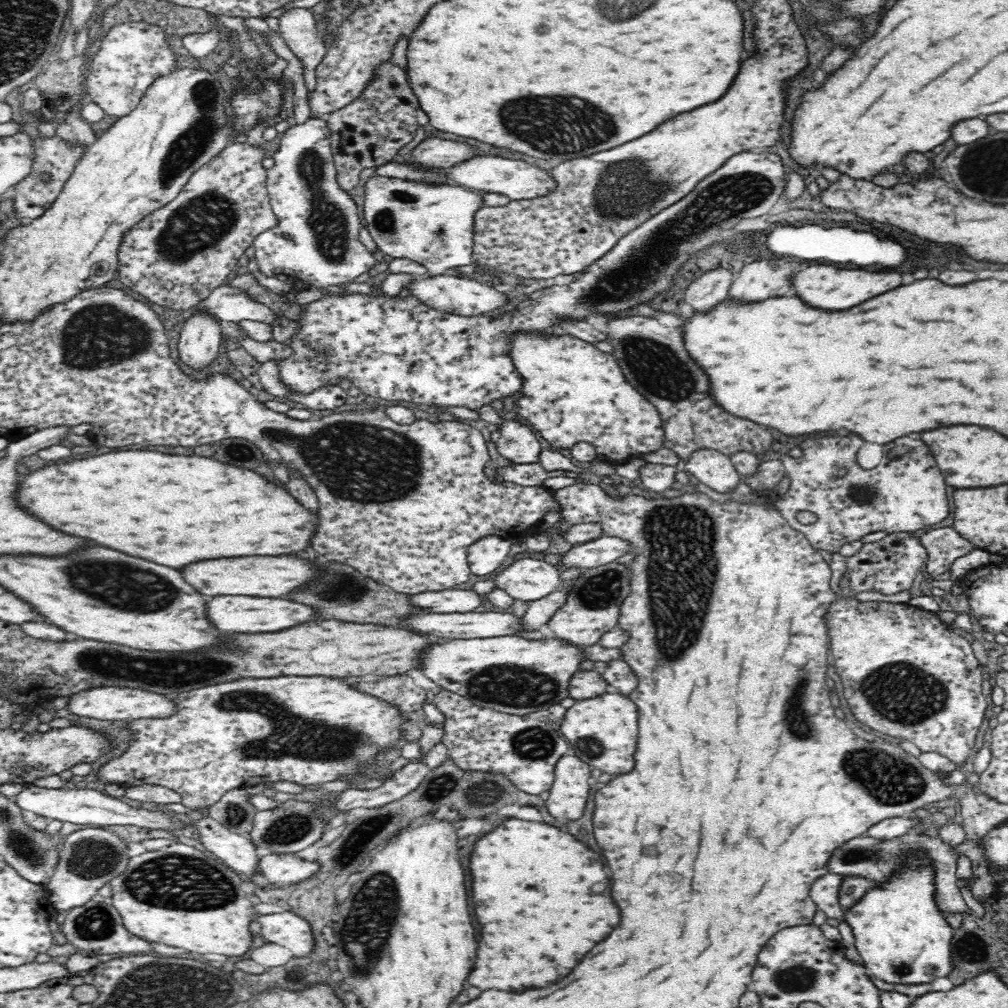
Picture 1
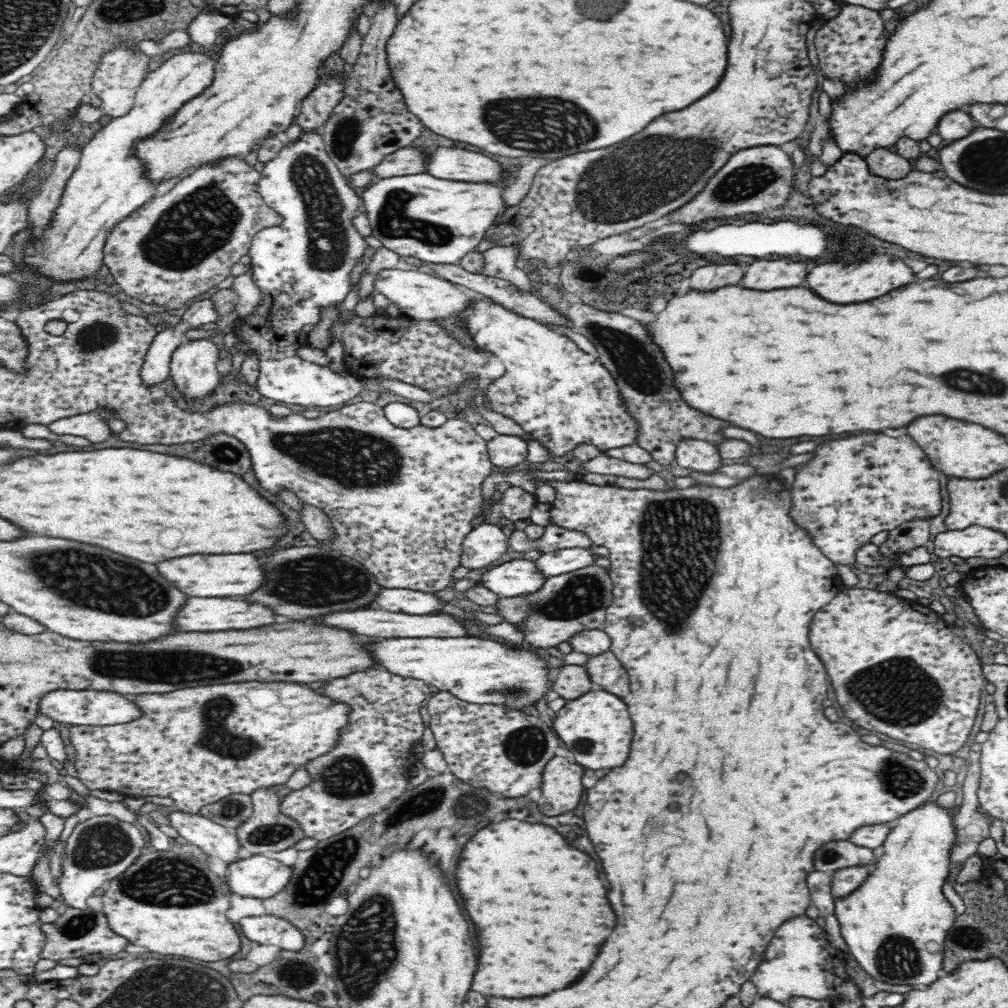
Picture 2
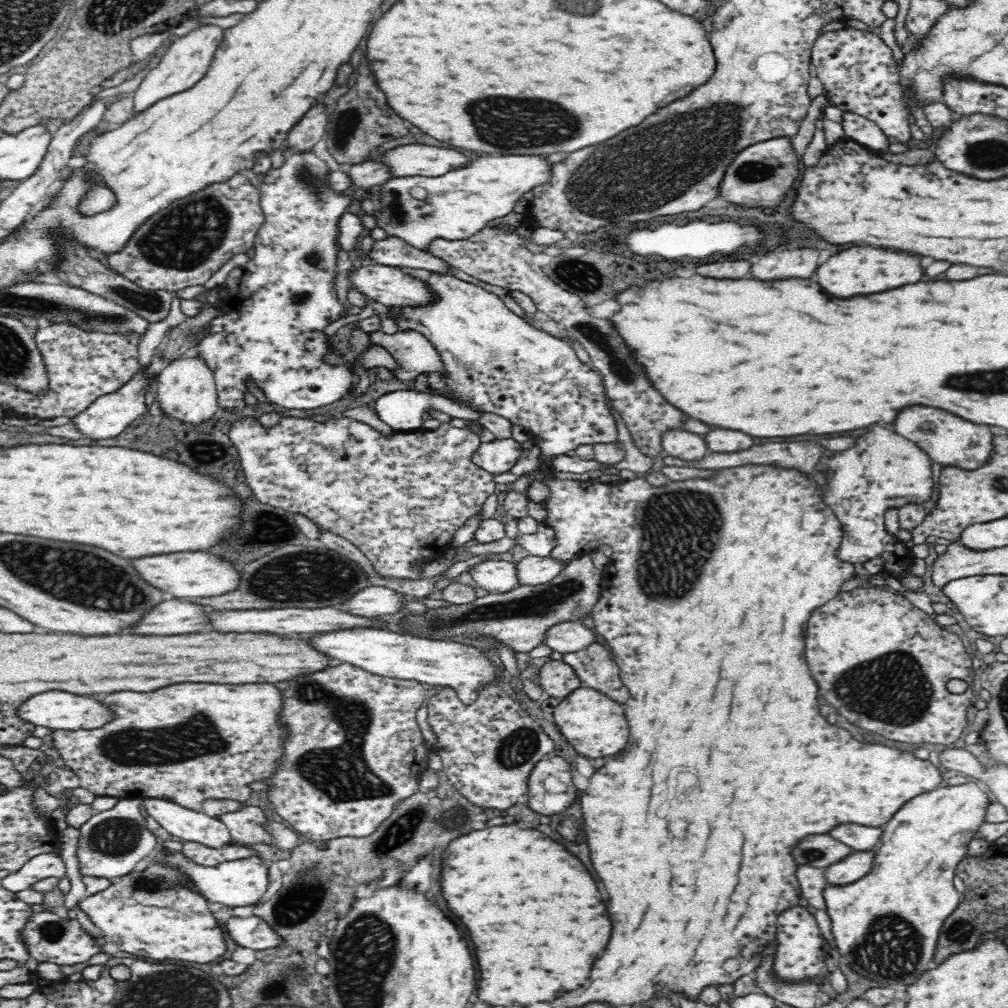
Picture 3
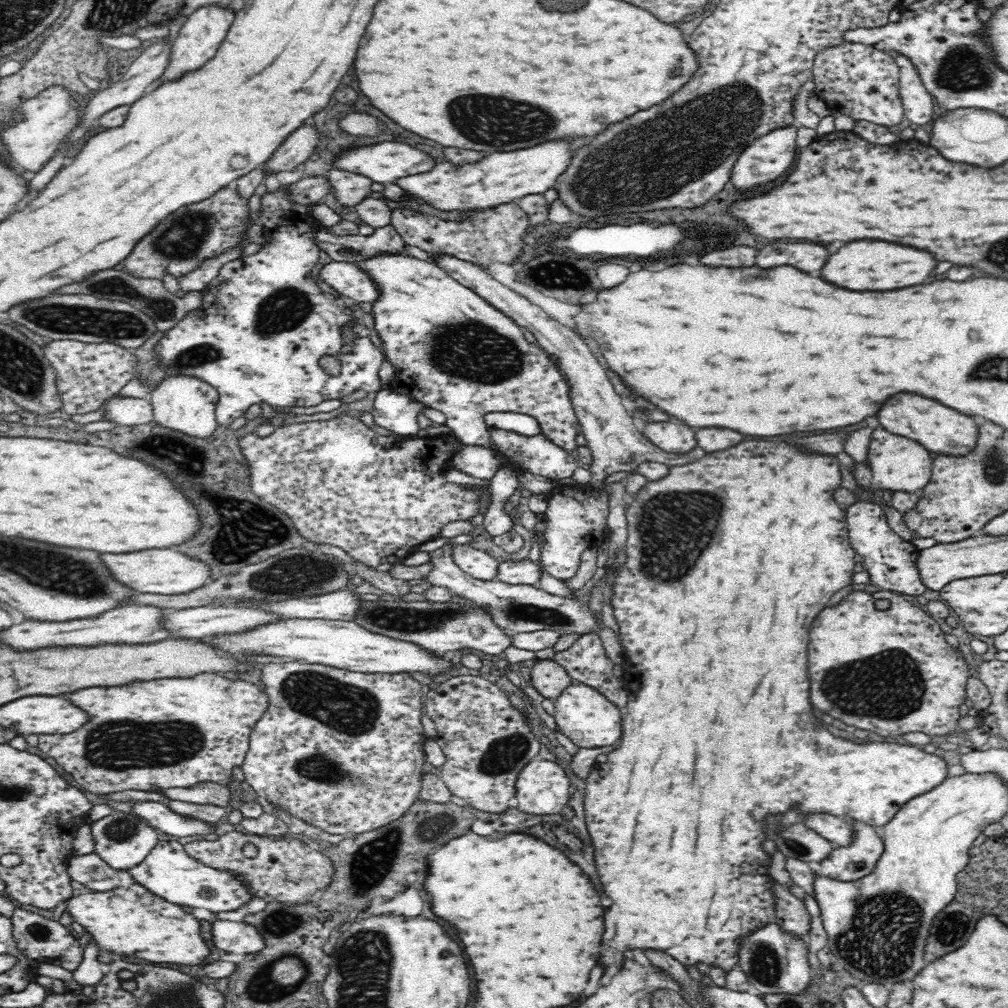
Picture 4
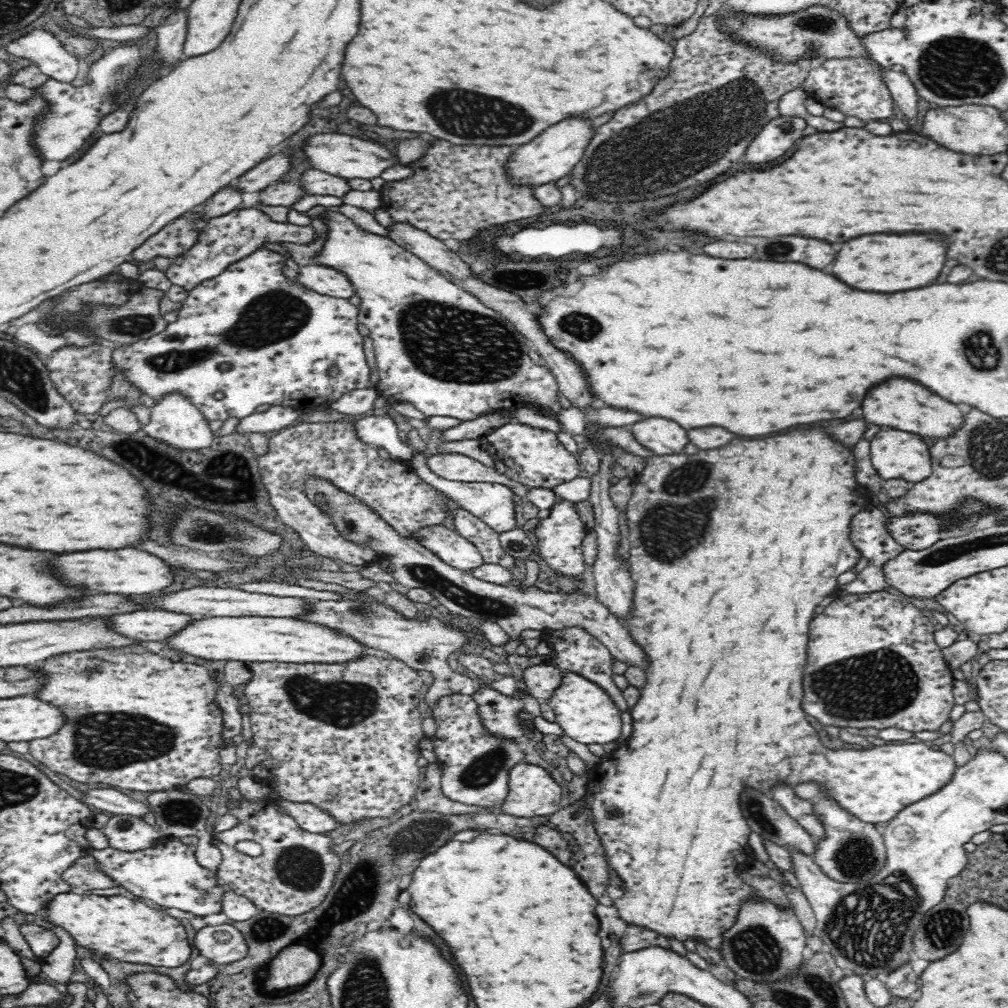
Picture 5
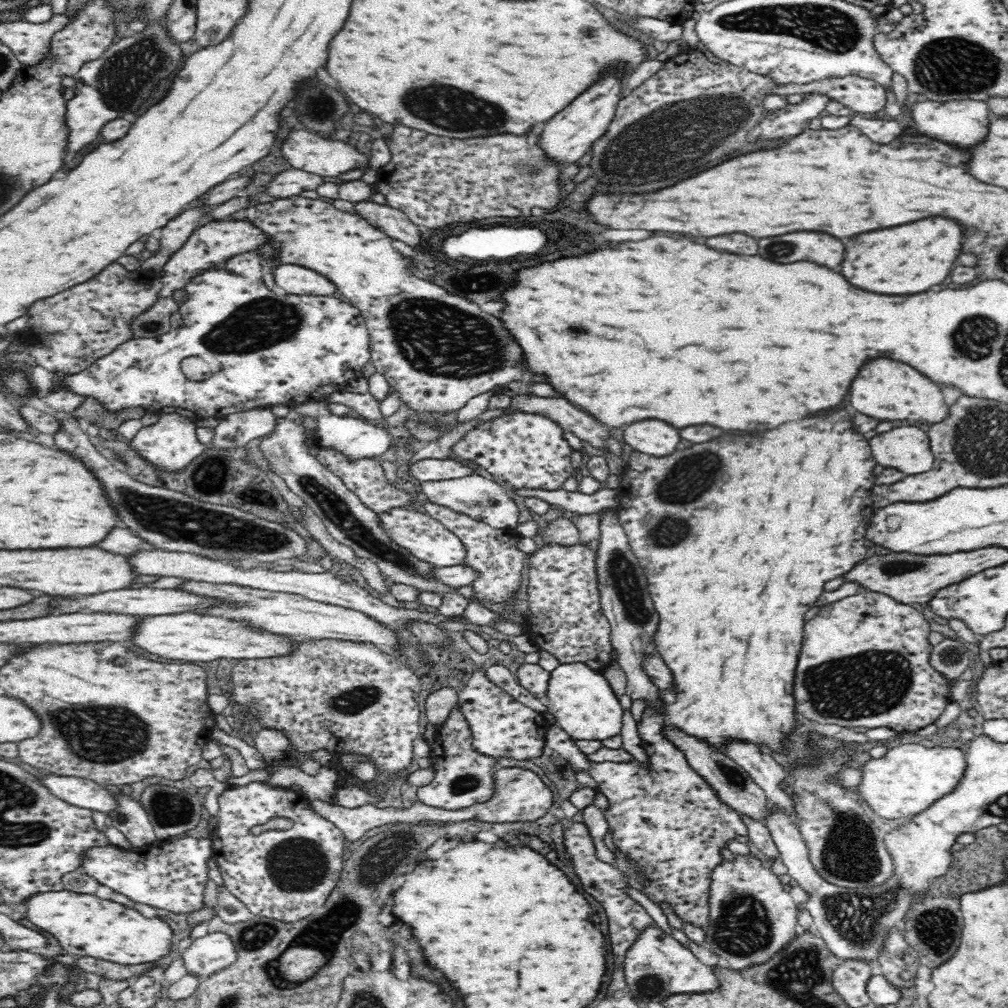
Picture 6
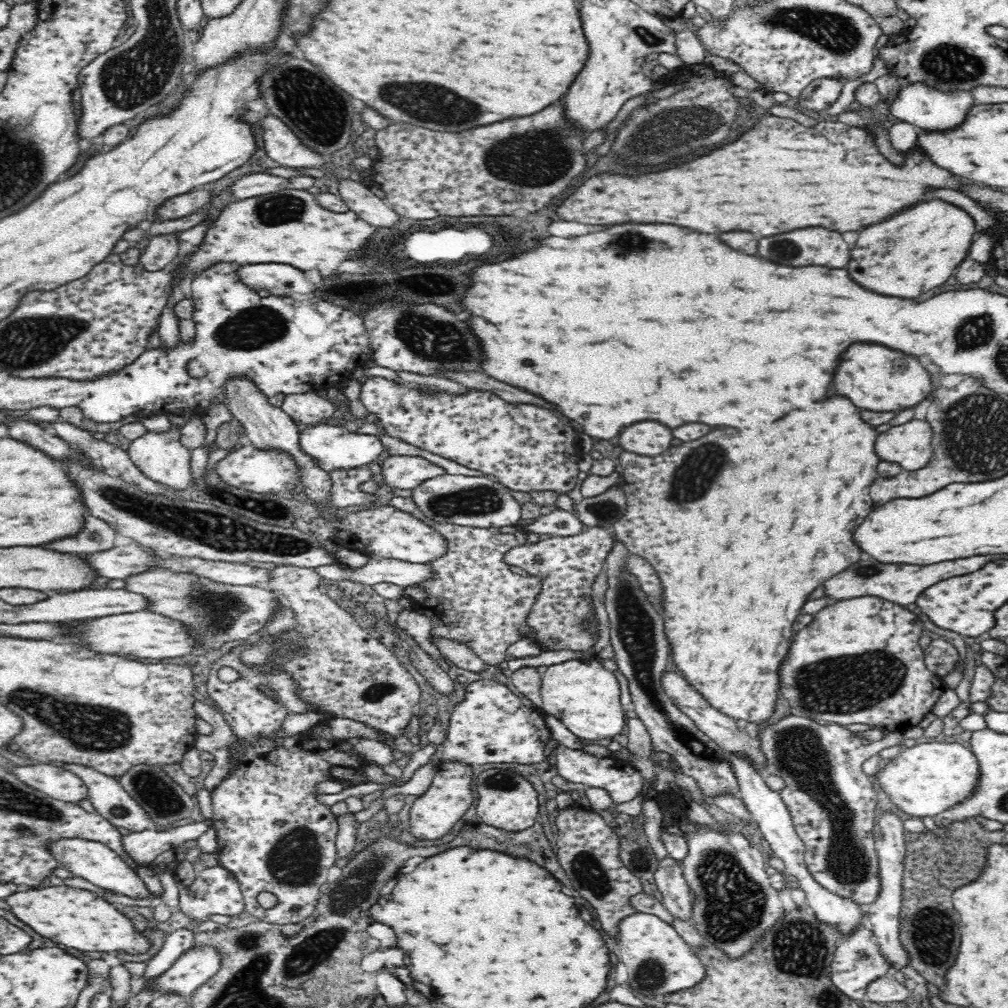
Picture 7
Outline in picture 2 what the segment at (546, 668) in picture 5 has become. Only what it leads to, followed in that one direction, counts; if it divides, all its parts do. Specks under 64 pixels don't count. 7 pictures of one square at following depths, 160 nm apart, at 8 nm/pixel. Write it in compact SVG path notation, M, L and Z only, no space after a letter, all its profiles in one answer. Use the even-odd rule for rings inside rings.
M566 663L560 666L560 672L550 684L552 690L566 701L596 689L582 665Z

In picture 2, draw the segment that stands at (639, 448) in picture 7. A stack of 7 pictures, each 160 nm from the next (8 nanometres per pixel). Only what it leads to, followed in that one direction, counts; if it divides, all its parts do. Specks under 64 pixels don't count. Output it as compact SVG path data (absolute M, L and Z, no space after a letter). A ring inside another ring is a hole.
M680 438L676 441L675 459L682 469L696 472L714 472L723 464L717 445L698 438Z

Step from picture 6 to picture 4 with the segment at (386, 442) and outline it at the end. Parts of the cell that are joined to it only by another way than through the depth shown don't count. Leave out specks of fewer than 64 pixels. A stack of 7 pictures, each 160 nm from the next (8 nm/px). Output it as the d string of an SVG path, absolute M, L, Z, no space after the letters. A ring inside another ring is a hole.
M390 388L377 391L372 410L373 423L390 432L414 437L418 432L416 419L424 404Z

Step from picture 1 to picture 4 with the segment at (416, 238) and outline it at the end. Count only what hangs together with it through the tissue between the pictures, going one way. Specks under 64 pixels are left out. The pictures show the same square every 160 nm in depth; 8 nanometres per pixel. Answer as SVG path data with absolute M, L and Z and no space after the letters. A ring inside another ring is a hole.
M550 140L544 144L536 144L530 148L522 148L520 150L511 150L510 152L499 152L489 154L477 163L460 165L454 167L452 163L444 160L437 163L428 172L420 172L420 174L408 174L402 178L396 178L395 184L402 187L407 195L419 197L425 200L427 204L431 204L438 210L471 210L474 208L488 208L488 206L496 206L502 202L518 201L528 194L543 194L550 188L555 188L556 181L561 174L571 165L574 150L570 148L572 140Z

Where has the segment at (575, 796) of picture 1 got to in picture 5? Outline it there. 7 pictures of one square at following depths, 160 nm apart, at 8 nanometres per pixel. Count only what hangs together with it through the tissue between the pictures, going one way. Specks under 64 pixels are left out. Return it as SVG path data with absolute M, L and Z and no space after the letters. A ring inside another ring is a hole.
M518 764L508 772L506 800L497 810L518 818L549 816L562 800L560 786L540 766Z

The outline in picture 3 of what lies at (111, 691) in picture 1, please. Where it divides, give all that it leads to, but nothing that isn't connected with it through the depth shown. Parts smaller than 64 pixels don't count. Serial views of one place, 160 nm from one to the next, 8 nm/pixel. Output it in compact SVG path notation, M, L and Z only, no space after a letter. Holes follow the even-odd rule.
M60 690L41 692L27 698L18 706L16 715L22 721L36 726L45 726L51 730L92 730L104 726L106 722L112 720L112 711L104 707L100 701L96 701L96 696L77 695Z

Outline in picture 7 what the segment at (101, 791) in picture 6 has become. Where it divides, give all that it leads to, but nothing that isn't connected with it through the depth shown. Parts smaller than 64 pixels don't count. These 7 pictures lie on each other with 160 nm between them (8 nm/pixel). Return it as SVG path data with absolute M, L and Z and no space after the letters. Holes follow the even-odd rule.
M50 764L14 766L10 773L27 786L62 802L77 803L88 797L87 787L70 767L57 768Z

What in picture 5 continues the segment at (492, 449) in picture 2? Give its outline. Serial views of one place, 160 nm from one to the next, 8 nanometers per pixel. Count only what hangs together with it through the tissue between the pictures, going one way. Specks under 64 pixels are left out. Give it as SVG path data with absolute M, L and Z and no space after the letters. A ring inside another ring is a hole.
M441 453L427 458L428 469L439 477L458 482L490 482L502 484L516 496L526 500L530 486L520 484L503 474L494 467L485 466L460 453Z

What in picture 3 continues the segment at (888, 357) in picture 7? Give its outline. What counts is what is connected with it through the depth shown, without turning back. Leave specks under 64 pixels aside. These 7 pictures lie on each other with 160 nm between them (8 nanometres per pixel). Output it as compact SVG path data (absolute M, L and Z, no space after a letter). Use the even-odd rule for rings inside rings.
M932 406L904 408L894 420L894 428L900 436L916 442L922 450L928 453L933 462L938 462L938 464L957 466L964 470L976 470L992 454L992 432L988 426L966 422L964 418L958 418L952 412L938 410Z

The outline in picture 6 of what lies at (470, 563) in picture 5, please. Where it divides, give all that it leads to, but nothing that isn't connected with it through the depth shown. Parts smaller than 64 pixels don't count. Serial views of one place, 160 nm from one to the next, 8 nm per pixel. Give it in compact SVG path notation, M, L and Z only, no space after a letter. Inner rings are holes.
M396 506L388 512L378 513L380 527L384 533L409 554L418 560L428 562L436 567L460 565L464 560L465 547L460 538L450 532L446 526L427 514L406 506Z

